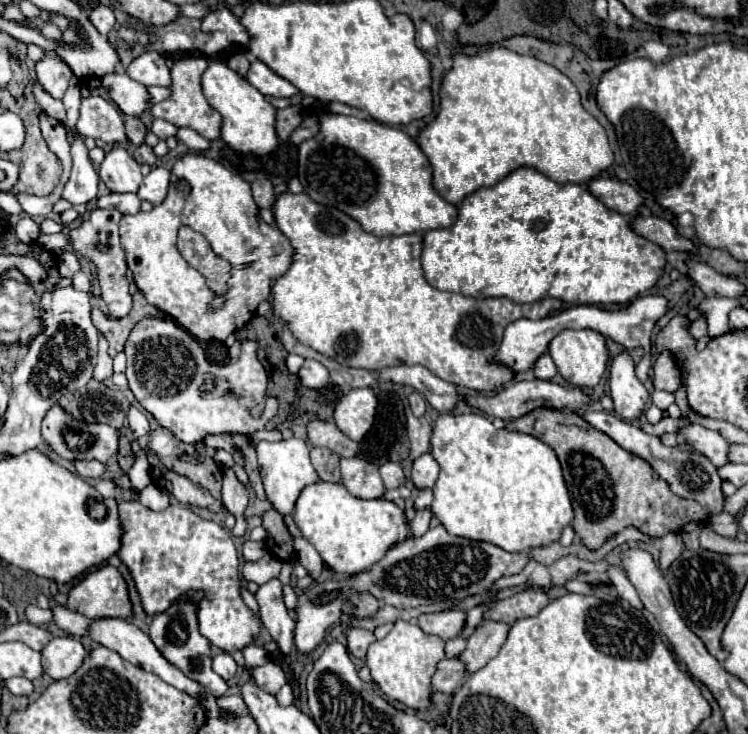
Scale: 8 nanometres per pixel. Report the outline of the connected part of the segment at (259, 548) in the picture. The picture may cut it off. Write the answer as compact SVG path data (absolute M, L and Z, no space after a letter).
M247 540L245 546L243 546L243 558L247 562L257 562L263 558L267 552L263 542Z

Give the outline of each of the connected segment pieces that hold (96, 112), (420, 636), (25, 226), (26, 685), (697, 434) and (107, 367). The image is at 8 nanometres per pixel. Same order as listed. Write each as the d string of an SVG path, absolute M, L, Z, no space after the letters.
M89 96L81 100L77 132L103 142L125 142L123 118L115 104L105 102L101 96Z
M397 620L393 630L383 638L375 640L367 652L367 666L371 670L373 682L391 700L399 700L411 710L431 708L433 684L431 678L437 672L439 660L445 658L445 642L439 636L425 634L417 624Z
M21 218L21 222L17 224L17 238L25 244L35 244L39 238L39 226L29 218Z
M9 678L9 680L5 680L5 686L13 692L13 694L17 694L17 696L29 696L29 694L33 694L35 692L35 688L33 688L33 682L31 680L27 680L27 678Z
M691 424L679 432L687 438L689 446L693 446L701 454L705 454L713 464L717 464L717 468L729 462L731 444L719 432L703 428L699 424Z
M101 334L99 336L99 362L97 362L97 380L103 382L105 378L113 376L113 358L107 354L107 338Z

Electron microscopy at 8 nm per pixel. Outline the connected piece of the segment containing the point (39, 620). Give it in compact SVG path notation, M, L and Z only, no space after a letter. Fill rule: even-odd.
M27 606L27 620L31 622L31 624L49 624L51 620L53 620L53 612L47 608L47 610L41 610L41 608L37 608L37 606Z

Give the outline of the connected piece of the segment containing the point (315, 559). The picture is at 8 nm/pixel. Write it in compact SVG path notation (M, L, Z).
M295 538L293 542L295 550L297 550L297 556L299 556L299 562L303 564L303 568L307 570L307 574L317 580L319 574L323 572L323 560L319 556L319 552L305 540L305 538Z

